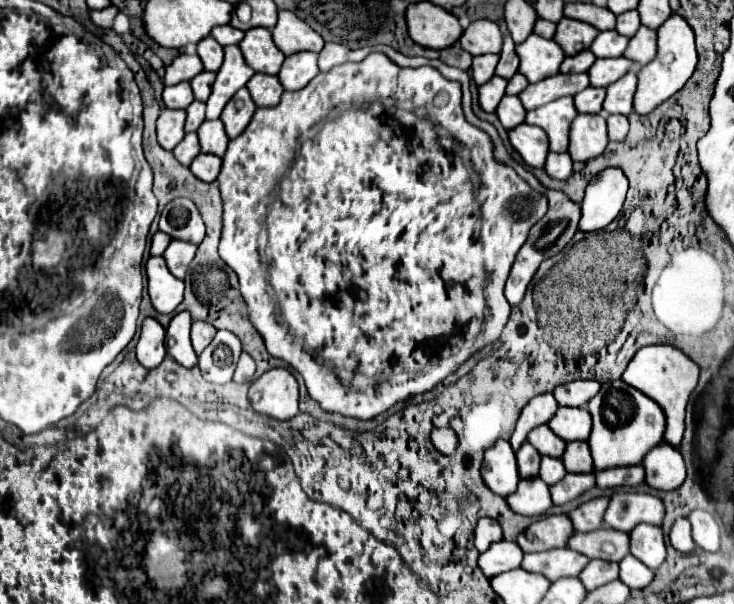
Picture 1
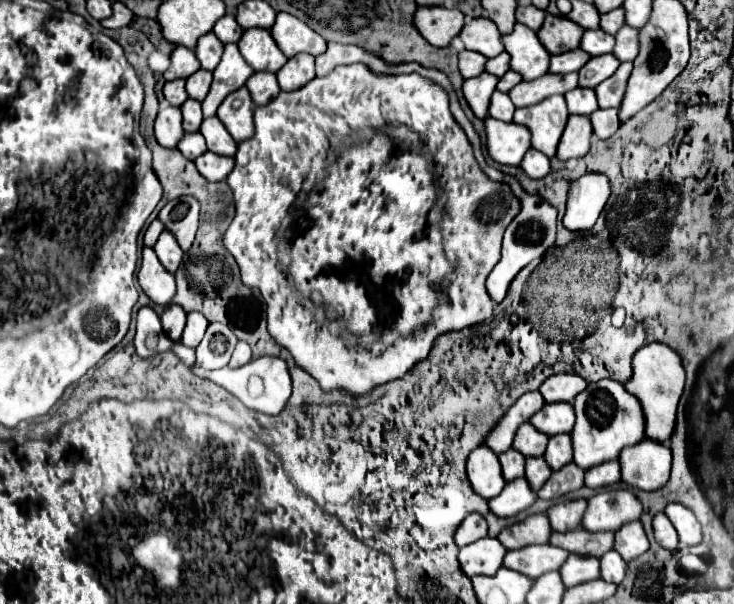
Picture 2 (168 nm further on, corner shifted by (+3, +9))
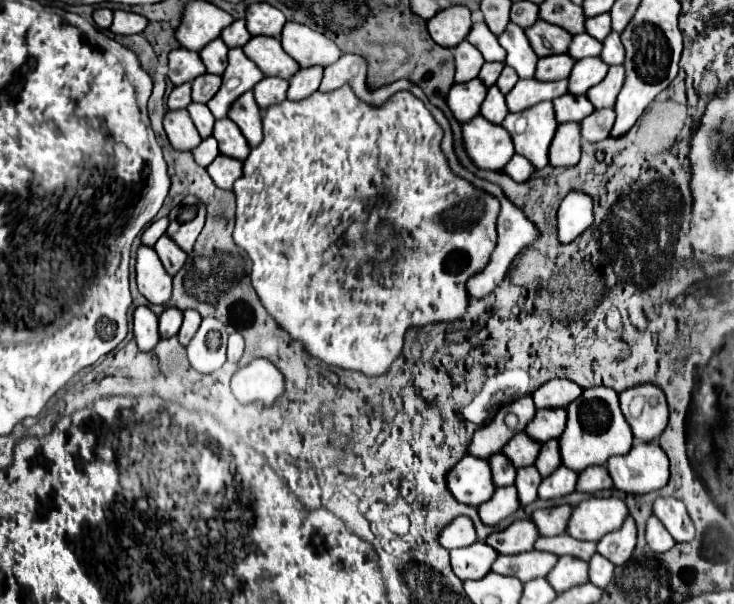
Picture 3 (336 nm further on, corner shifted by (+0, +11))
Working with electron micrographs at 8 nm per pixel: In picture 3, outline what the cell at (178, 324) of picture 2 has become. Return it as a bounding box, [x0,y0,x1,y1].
[160,308,182,338]

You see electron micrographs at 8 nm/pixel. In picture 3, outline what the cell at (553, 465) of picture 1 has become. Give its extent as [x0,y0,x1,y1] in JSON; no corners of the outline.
[516,466,542,506]

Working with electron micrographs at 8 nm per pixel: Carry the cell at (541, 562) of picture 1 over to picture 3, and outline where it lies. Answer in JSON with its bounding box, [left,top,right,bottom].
[492,550,558,582]

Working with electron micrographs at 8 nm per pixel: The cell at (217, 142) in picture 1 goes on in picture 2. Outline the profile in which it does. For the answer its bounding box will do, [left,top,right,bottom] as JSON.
[201,118,237,156]

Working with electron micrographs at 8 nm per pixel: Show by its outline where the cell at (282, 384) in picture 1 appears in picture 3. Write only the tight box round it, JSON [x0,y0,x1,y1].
[230,358,286,406]

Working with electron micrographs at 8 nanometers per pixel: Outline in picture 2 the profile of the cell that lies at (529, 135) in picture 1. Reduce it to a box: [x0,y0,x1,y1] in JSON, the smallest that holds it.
[485,116,531,166]

